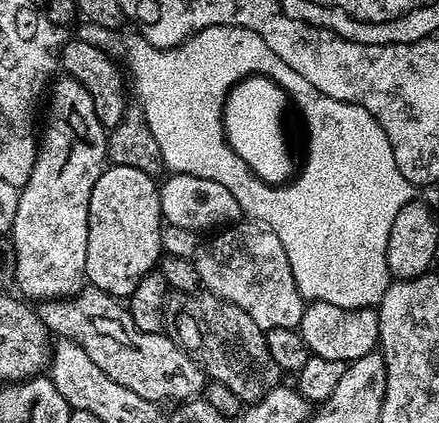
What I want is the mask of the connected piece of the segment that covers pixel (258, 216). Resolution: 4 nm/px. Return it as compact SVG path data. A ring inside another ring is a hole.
M81 21L79 25L78 37L86 44L94 44L99 50L104 50L117 59L124 58L125 63L123 62L123 65L126 70L126 65L128 65L129 71L127 70L127 73L130 75L131 89L132 86L136 89L136 94L140 97L141 107L139 106L139 109L144 115L150 132L154 132L154 140L158 140L158 152L162 152L165 171L174 174L185 174L186 176L202 176L202 180L215 180L218 184L222 184L222 188L227 188L230 196L234 196L234 200L238 200L241 211L249 219L259 222L261 226L267 226L269 230L274 232L274 236L278 236L282 240L282 248L286 248L286 260L290 260L290 272L294 272L294 284L298 284L298 292L308 302L325 301L326 304L334 304L340 308L350 310L379 307L381 296L387 292L394 278L387 266L387 244L390 241L391 228L403 208L414 201L414 194L412 194L414 193L414 187L410 180L406 180L406 176L402 176L402 172L398 168L398 160L394 160L394 148L390 144L382 124L378 124L375 116L370 112L366 112L366 108L362 108L358 104L334 100L330 96L326 96L326 92L318 92L318 88L314 88L314 84L310 84L310 80L306 80L306 76L294 72L294 68L290 68L290 64L286 64L286 60L282 60L282 56L278 56L278 52L274 52L274 48L270 48L270 44L266 44L266 40L262 40L262 36L258 36L258 32L250 32L248 28L242 28L241 26L211 26L205 30L200 30L194 36L190 36L180 46L172 46L169 50L159 50L158 47L151 46L136 32L124 35L124 32L120 30L98 28L98 24L90 24L85 21ZM252 75L268 77L276 82L288 94L295 108L297 106L304 113L304 126L308 129L308 159L302 162L302 169L299 171L298 177L287 184L268 185L261 180L247 166L246 161L242 160L237 152L234 152L234 148L227 142L227 137L224 134L223 112L228 93L231 92L232 86Z

